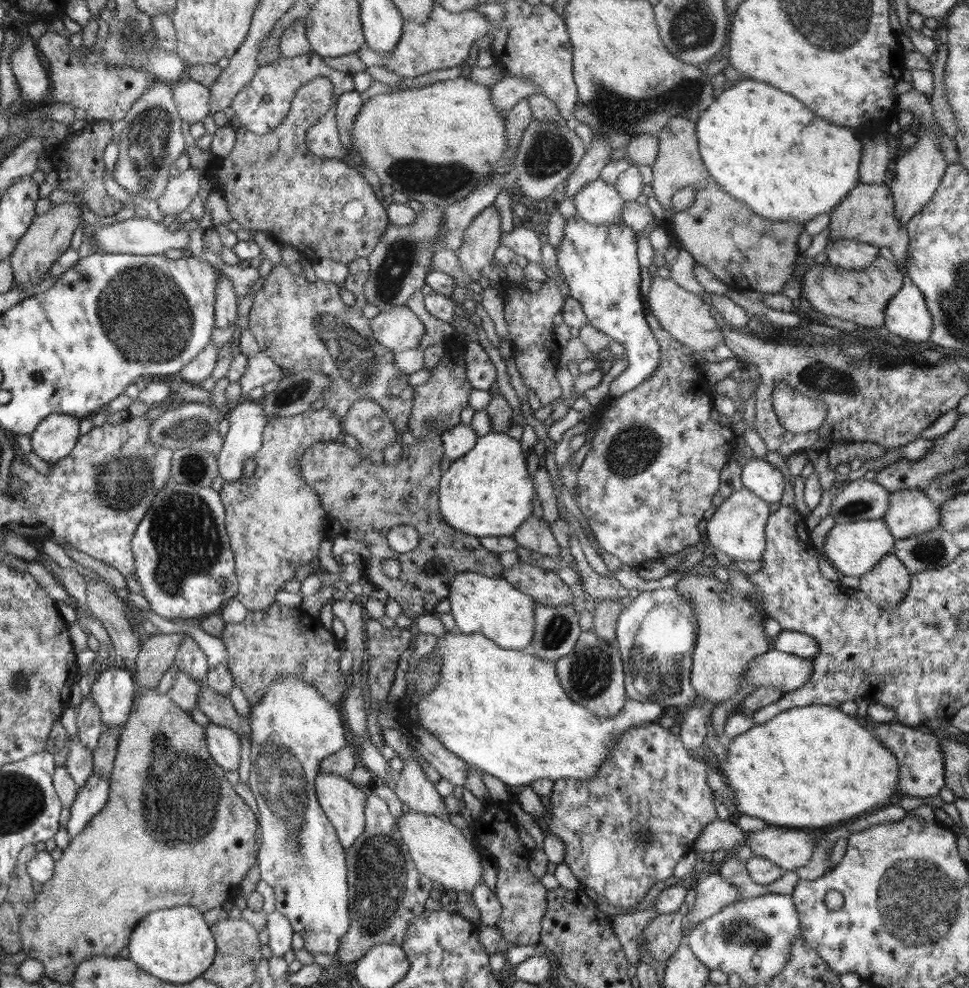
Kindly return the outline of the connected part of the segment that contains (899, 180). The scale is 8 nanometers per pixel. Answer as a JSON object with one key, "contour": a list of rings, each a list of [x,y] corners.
{"contour":[[[936,122],[936,126],[932,126],[932,128],[917,125],[913,129],[917,136],[916,145],[909,148],[903,156],[896,158],[897,161],[893,163],[894,177],[888,186],[894,196],[894,214],[904,229],[906,229],[906,224],[910,222],[910,218],[914,214],[922,212],[922,208],[932,200],[932,196],[934,196],[947,168],[946,158],[938,146],[940,129],[944,131],[939,122]]]}

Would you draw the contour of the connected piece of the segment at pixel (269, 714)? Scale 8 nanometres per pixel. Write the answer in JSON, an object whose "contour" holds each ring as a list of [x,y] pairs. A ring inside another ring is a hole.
{"contour":[[[286,676],[286,678],[280,678],[276,680],[268,690],[266,694],[262,696],[262,700],[258,704],[254,704],[250,707],[250,713],[248,714],[250,719],[250,727],[252,727],[252,738],[250,738],[251,752],[250,760],[252,764],[250,766],[250,779],[247,782],[254,793],[254,798],[258,803],[258,812],[260,812],[260,832],[262,832],[262,843],[259,845],[259,854],[257,857],[258,870],[260,870],[261,881],[267,882],[274,890],[274,905],[275,911],[280,912],[291,925],[293,932],[301,934],[304,940],[304,948],[308,952],[322,952],[322,954],[335,954],[338,952],[338,944],[342,936],[350,929],[350,910],[348,909],[348,867],[346,867],[346,851],[341,846],[335,829],[331,826],[328,818],[320,807],[319,800],[315,794],[315,779],[320,770],[320,761],[338,752],[340,748],[346,746],[346,738],[348,731],[344,728],[344,721],[338,713],[337,707],[330,704],[315,688],[304,684],[302,680],[296,680],[292,676]]]}

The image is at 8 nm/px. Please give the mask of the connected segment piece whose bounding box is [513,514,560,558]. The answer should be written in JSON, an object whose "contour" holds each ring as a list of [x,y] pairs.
{"contour":[[[532,514],[522,522],[514,533],[513,539],[518,546],[528,548],[550,558],[558,558],[560,546],[550,531],[549,523]]]}

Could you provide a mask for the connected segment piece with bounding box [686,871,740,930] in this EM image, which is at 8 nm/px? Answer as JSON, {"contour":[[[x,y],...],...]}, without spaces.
{"contour":[[[718,871],[712,872],[709,876],[696,878],[694,883],[696,902],[692,908],[693,912],[686,915],[686,922],[691,922],[691,930],[702,920],[740,899],[738,887],[732,881],[724,879]]]}

